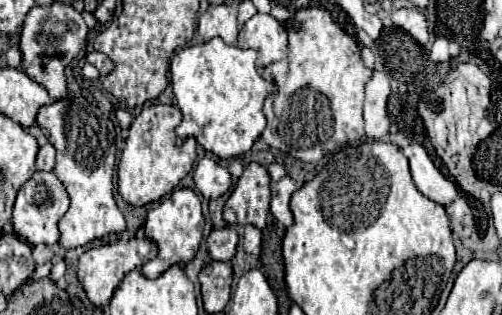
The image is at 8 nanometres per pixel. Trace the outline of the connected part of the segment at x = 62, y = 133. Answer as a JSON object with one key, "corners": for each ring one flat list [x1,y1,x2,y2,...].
{"corners":[[66,97,58,99,50,105,44,105,38,109,36,125,42,129,42,133,48,137,50,145,56,149,56,177,64,183,68,195,70,195,70,209,60,219,60,245,62,247,82,247,94,239,102,239,108,233,122,233,126,229,126,221,122,211,118,209,114,201,114,167,116,167,116,147,114,147,114,123,110,117,106,117,96,103,90,103,86,97]]}

